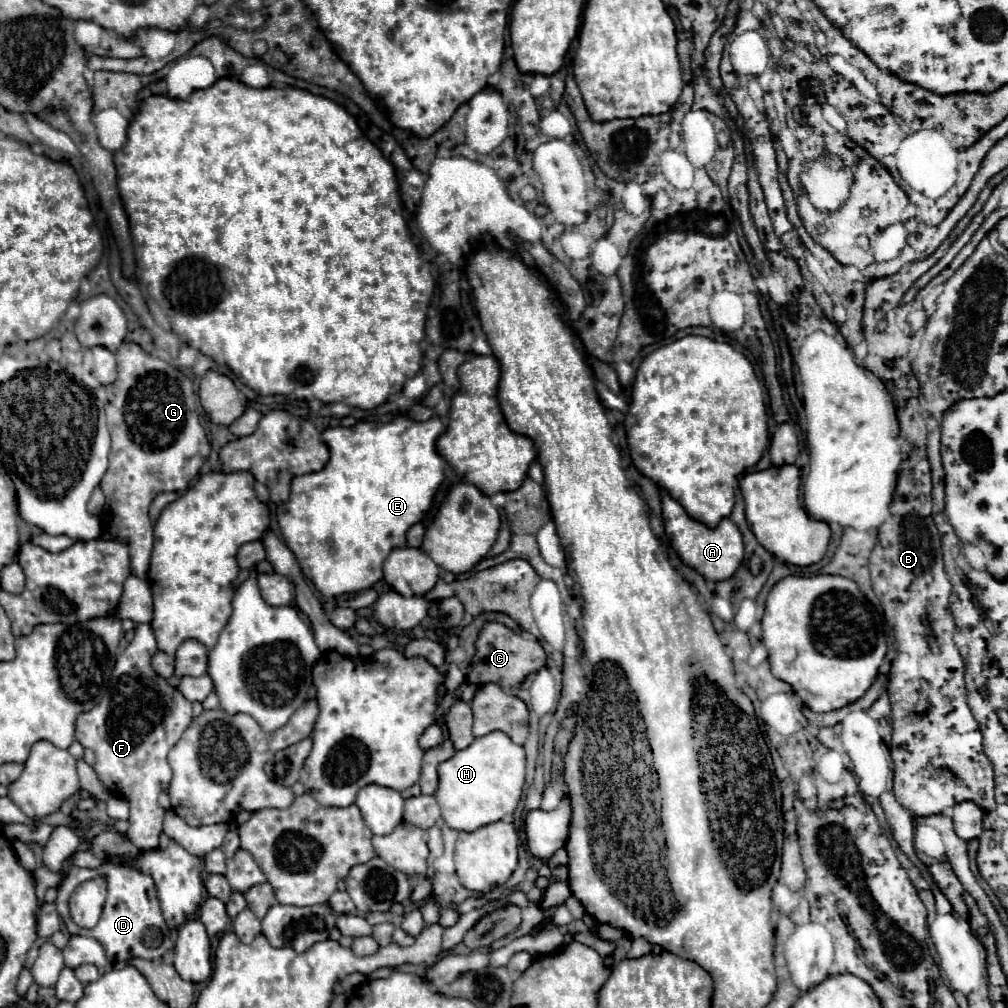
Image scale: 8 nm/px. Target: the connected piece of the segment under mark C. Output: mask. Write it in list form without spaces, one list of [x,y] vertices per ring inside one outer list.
[[[488,622],[476,640],[476,656],[472,660],[472,674],[468,676],[468,682],[478,686],[482,686],[484,682],[500,682],[504,690],[512,690],[520,686],[528,674],[540,670],[544,664],[546,652],[538,640],[526,640],[504,624]]]

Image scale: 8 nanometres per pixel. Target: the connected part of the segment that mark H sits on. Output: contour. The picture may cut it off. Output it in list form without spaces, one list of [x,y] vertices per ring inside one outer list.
[[[500,732],[476,738],[468,748],[458,750],[448,762],[442,762],[438,770],[440,786],[434,796],[440,804],[444,822],[454,830],[474,832],[476,828],[510,816],[522,798],[526,780],[524,764],[524,748],[516,746]]]

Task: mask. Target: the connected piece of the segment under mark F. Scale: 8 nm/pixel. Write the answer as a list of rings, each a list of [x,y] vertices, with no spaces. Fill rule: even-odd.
[[[138,624],[134,640],[116,658],[110,686],[102,702],[88,714],[80,714],[76,722],[76,740],[96,754],[94,770],[98,778],[110,792],[120,794],[130,802],[130,826],[126,838],[140,850],[158,848],[166,812],[158,804],[158,796],[168,788],[172,778],[166,756],[192,722],[192,704],[180,690],[170,688],[170,694],[164,694],[158,688],[158,674],[150,666],[154,654],[156,638],[150,624]]]

